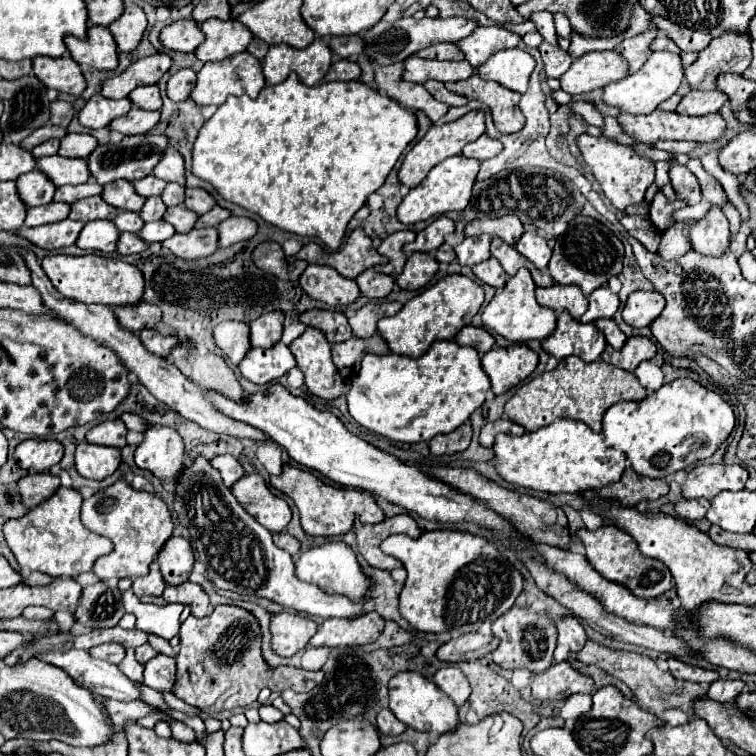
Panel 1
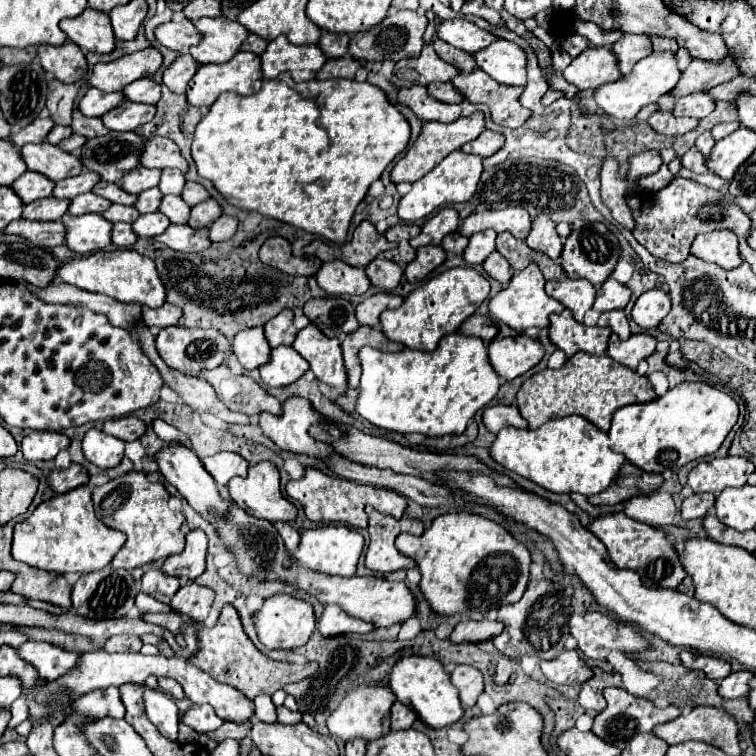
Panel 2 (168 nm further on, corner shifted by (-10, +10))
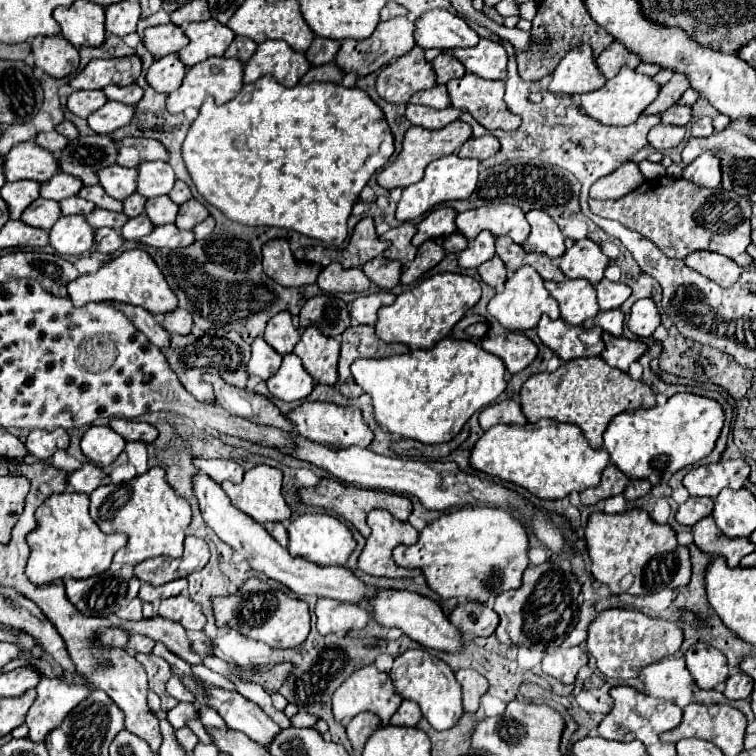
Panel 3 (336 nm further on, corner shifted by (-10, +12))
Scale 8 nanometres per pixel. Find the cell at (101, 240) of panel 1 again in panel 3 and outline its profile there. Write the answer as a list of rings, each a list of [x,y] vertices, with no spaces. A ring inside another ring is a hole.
[[[83,214],[77,216],[61,216],[55,226],[49,230],[49,244],[63,256],[81,256],[89,252],[95,244],[95,228],[89,226],[87,218]]]

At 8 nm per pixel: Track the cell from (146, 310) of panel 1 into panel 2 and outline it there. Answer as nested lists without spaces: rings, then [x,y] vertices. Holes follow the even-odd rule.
[[[167,302],[163,306],[159,306],[159,308],[143,306],[143,322],[147,322],[147,326],[151,330],[175,326],[175,324],[181,322],[181,318],[183,318],[183,312],[179,310],[179,306],[171,306]]]

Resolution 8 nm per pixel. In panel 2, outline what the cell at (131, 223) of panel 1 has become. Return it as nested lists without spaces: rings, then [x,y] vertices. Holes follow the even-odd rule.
[[[109,206],[109,210],[103,212],[105,218],[109,218],[109,222],[127,222],[127,224],[133,224],[137,218],[139,218],[139,212],[133,208],[133,206]]]

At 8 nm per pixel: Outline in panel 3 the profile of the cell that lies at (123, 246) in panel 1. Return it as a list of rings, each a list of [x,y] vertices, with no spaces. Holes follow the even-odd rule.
[[[97,228],[97,230],[95,230],[95,244],[97,244],[99,252],[111,254],[111,252],[115,252],[117,248],[121,248],[123,238],[121,238],[119,232],[113,230],[113,228]]]

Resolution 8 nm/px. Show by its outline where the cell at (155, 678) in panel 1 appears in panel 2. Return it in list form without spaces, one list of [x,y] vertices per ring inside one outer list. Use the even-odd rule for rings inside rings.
[[[159,678],[159,688],[165,692],[165,694],[169,694],[171,698],[185,698],[185,694],[183,694],[183,688],[179,686],[179,682],[175,682],[175,680],[171,680],[171,678]]]

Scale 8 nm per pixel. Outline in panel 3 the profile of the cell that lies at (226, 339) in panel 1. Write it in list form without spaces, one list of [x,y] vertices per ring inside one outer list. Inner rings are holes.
[[[257,336],[251,342],[251,358],[247,362],[247,372],[259,376],[261,380],[267,380],[279,370],[279,364],[281,356],[261,336]]]

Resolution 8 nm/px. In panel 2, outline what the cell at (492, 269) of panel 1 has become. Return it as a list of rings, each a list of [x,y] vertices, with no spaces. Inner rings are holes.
[[[493,252],[493,254],[483,262],[483,268],[485,268],[485,272],[487,272],[491,278],[495,278],[495,280],[501,282],[501,284],[507,284],[507,282],[511,280],[511,276],[513,276],[513,268],[511,268],[509,262],[507,262],[501,254],[497,254],[497,252]]]

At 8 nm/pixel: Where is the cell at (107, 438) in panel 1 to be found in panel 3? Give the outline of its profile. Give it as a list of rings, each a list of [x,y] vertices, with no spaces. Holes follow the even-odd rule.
[[[113,418],[109,422],[109,426],[121,434],[127,442],[135,442],[135,440],[141,440],[141,442],[153,442],[157,438],[157,430],[147,424],[147,422],[135,422],[135,420],[123,420],[123,418]]]

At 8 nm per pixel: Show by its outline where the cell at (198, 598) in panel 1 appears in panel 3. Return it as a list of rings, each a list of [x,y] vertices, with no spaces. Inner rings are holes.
[[[185,592],[163,600],[159,606],[159,614],[163,618],[183,624],[185,630],[203,630],[203,626],[205,626],[205,616],[203,616],[201,604],[193,602]]]

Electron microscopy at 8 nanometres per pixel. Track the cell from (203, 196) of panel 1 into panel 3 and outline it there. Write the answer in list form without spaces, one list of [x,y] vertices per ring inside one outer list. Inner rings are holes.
[[[177,180],[175,186],[173,186],[173,190],[169,192],[169,198],[171,198],[175,204],[183,204],[183,202],[191,200],[193,194],[191,194],[191,188],[189,188],[183,180]]]

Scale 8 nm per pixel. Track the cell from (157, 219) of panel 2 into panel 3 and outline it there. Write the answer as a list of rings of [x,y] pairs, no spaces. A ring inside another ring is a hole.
[[[147,214],[143,216],[135,216],[135,218],[129,218],[129,222],[121,228],[121,236],[125,240],[139,240],[147,234],[151,234],[155,228],[155,224],[149,220]]]

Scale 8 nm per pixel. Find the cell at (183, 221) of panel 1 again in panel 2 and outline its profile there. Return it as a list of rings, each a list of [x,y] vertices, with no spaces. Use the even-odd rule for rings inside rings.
[[[163,196],[159,210],[175,224],[185,224],[189,218],[189,212],[191,212],[191,208],[183,202],[181,196]]]

